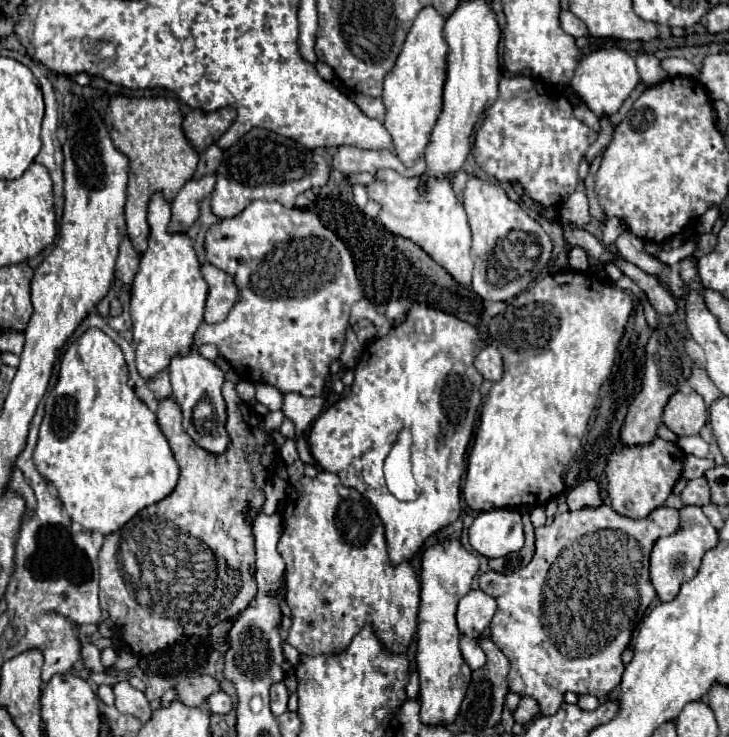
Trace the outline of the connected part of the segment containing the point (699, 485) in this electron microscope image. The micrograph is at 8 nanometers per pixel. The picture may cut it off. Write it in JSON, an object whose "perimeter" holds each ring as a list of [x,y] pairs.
{"perimeter":[[[694,478],[686,484],[686,488],[680,494],[682,502],[686,506],[706,506],[710,504],[710,486],[706,482],[706,478]]]}

